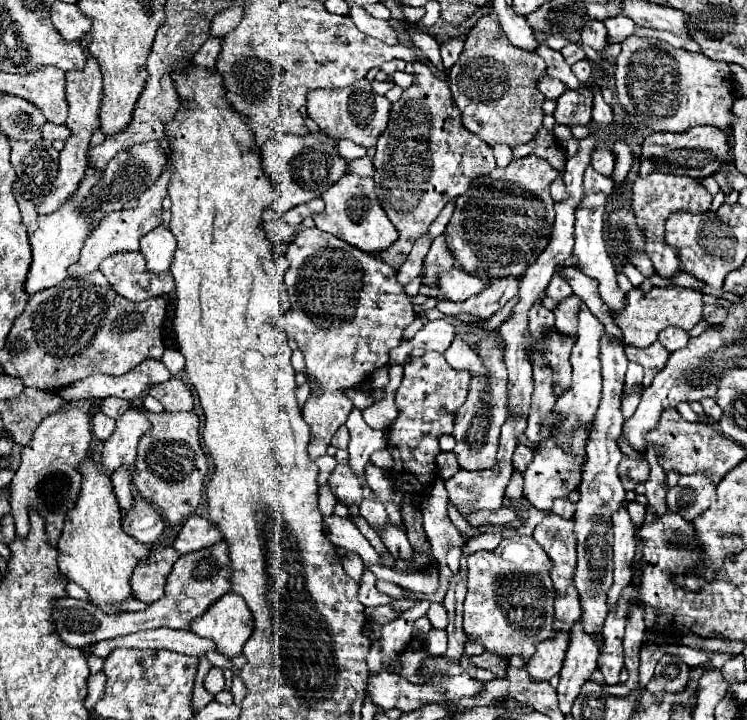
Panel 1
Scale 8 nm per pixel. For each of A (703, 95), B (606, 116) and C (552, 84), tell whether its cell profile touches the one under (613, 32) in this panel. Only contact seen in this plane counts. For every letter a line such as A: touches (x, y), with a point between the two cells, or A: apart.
A: touches (628, 35)
B: apart
C: apart

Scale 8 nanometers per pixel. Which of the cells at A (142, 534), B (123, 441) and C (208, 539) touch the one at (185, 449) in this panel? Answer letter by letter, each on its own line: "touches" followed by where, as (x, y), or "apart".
A: touches (154, 506)
B: touches (143, 434)
C: touches (187, 517)

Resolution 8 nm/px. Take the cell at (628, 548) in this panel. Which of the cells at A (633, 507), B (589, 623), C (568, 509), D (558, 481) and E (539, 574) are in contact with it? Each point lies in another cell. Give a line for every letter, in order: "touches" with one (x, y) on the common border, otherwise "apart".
A: touches (632, 522)
B: touches (612, 554)
C: apart
D: apart
E: apart

